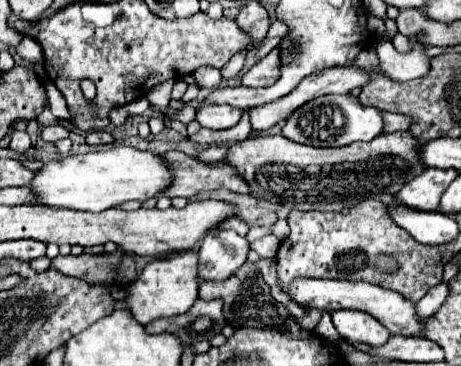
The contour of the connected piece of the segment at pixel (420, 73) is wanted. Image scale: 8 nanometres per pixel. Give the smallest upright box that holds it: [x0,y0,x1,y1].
[377,37,431,81]

